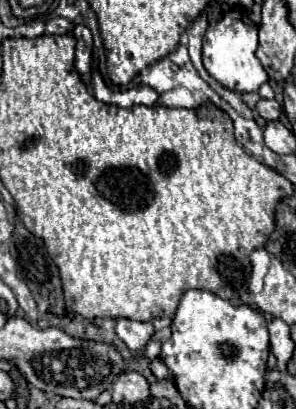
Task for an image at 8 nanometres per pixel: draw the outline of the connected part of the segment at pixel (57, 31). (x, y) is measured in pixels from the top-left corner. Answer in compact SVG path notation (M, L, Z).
M54 17L54 19L48 19L46 21L46 33L48 35L64 35L72 29L72 23L64 17Z

